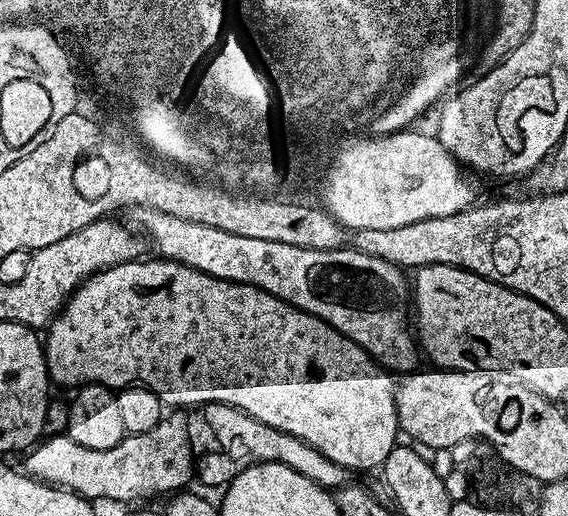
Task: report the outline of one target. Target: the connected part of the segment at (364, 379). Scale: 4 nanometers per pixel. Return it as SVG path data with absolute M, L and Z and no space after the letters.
M142 258L123 262L119 266L111 266L107 270L90 276L73 291L72 296L69 297L58 316L53 319L53 323L48 325L43 336L45 365L49 368L49 379L54 385L84 386L90 383L120 390L138 384L153 391L165 406L230 404L251 414L251 418L259 418L259 422L267 422L267 426L275 426L275 430L283 430L287 434L295 434L295 438L303 438L303 442L315 446L319 454L327 454L331 462L339 462L339 466L344 468L380 469L384 465L387 454L391 454L391 450L399 444L397 407L395 406L397 389L395 380L392 380L394 377L388 371L382 370L372 356L368 356L355 342L351 342L351 338L336 332L331 325L323 322L319 317L284 304L282 300L267 294L262 288L256 288L250 284L236 284L230 280L220 280L211 274L188 268L186 264L179 264L174 260L149 259Z

